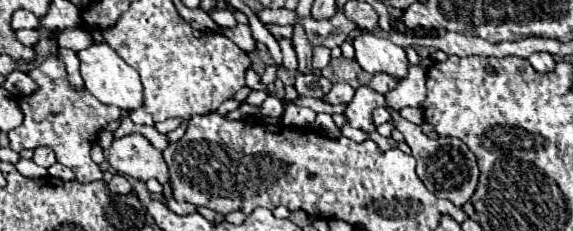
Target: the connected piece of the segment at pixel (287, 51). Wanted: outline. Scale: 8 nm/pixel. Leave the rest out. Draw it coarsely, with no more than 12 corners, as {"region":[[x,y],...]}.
{"region":[[281,40],[283,66],[287,70],[297,68],[297,54],[291,40]]}

